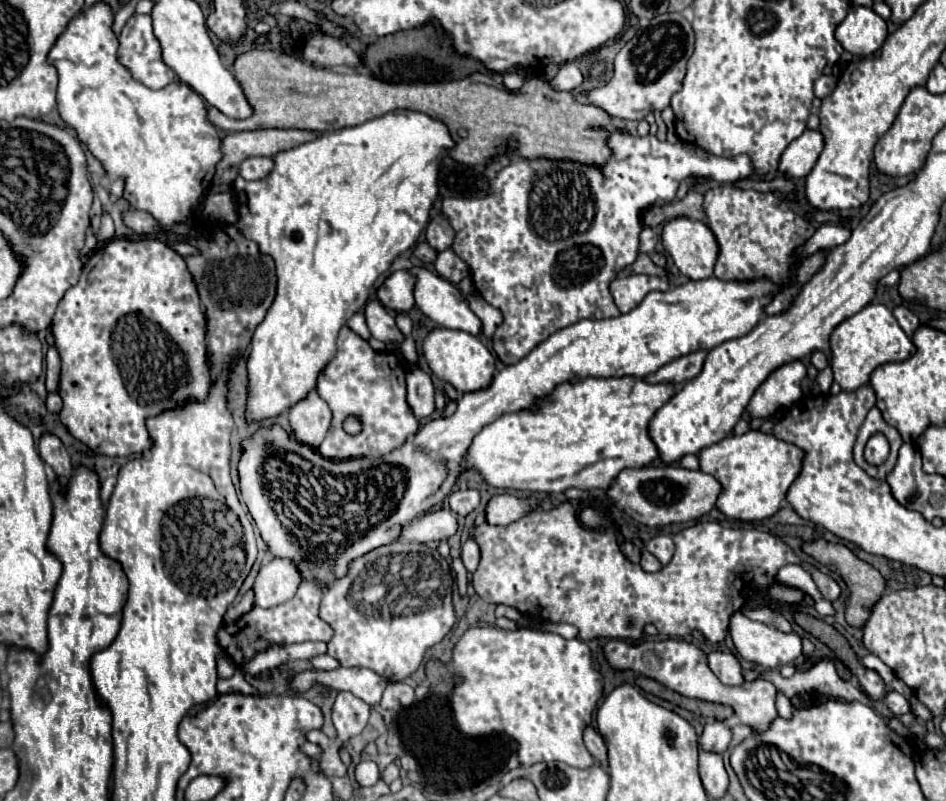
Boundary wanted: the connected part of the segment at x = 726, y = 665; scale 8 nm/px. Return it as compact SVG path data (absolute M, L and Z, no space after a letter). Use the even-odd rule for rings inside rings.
M729 651L709 653L709 667L725 685L741 685L745 681L739 659Z

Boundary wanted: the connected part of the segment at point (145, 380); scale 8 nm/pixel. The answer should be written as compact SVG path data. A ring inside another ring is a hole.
M141 237L141 239L113 239L109 241L105 247L97 249L89 261L83 267L83 273L79 277L79 283L75 287L71 287L65 297L61 299L57 313L53 317L51 323L51 331L55 335L55 349L61 355L61 379L59 379L59 395L63 399L63 409L59 413L61 423L65 423L65 427L69 429L69 433L77 439L81 439L87 447L91 447L95 453L99 455L107 455L107 457L131 457L131 455L139 455L145 449L151 449L153 441L149 437L147 431L147 419L149 417L157 417L163 411L169 409L179 409L185 403L193 403L193 401L205 401L211 389L211 371L209 371L209 361L207 361L207 335L205 335L205 313L199 305L199 295L197 295L197 287L191 279L191 273L187 271L187 265L183 261L181 255L177 255L171 247L167 247L163 241L159 239L149 239L149 237ZM117 325L117 363L113 359L113 351L111 351L111 331Z

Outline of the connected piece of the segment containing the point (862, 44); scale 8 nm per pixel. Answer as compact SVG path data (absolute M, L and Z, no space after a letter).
M853 7L843 23L837 25L835 39L845 51L859 57L869 57L885 43L887 23L869 7Z

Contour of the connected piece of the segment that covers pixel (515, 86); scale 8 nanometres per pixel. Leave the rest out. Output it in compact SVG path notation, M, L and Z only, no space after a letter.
M505 73L503 75L503 83L505 83L505 87L509 89L509 91L519 91L521 89L521 85L523 85L523 77L519 75L519 73Z

